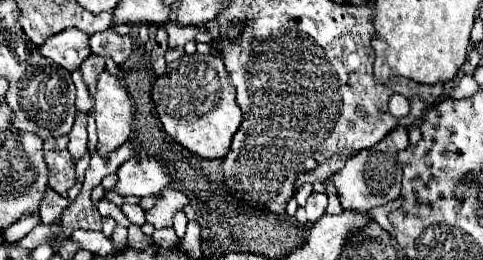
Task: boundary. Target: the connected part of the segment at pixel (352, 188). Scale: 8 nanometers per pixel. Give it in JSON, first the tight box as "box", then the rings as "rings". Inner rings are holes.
{"box":[334,128,408,212],"rings":[[[396,128],[390,132],[380,144],[360,150],[354,154],[346,166],[334,176],[334,186],[340,194],[340,204],[344,210],[360,210],[370,212],[376,206],[388,204],[400,196],[400,180],[402,180],[402,168],[398,164],[398,150],[408,146],[408,134],[404,128]]]}

